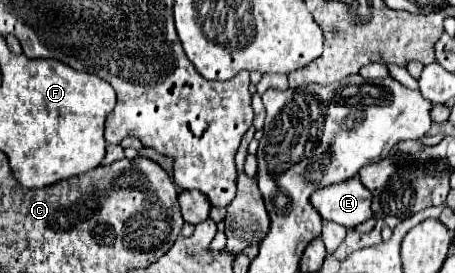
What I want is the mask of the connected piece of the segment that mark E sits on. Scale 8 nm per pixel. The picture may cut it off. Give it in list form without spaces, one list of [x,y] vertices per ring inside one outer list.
[[[358,176],[316,190],[310,196],[310,202],[320,212],[322,220],[330,220],[346,228],[354,228],[372,216],[372,194]]]

